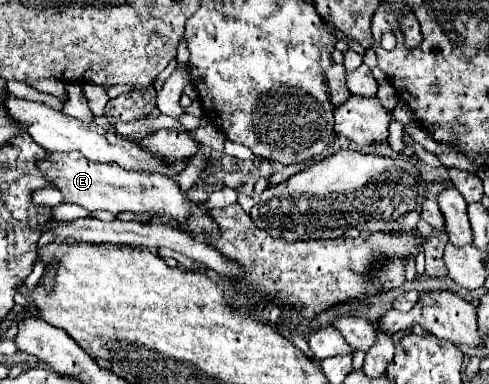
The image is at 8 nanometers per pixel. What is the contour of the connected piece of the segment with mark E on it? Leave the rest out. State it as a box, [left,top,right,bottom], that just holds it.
[38,153,218,237]

